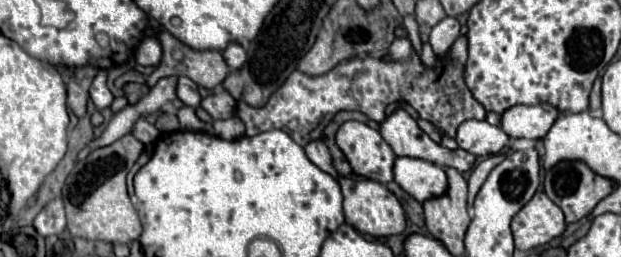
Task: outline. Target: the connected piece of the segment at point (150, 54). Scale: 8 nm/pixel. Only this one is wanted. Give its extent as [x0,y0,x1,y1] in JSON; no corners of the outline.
[135,37,161,65]

